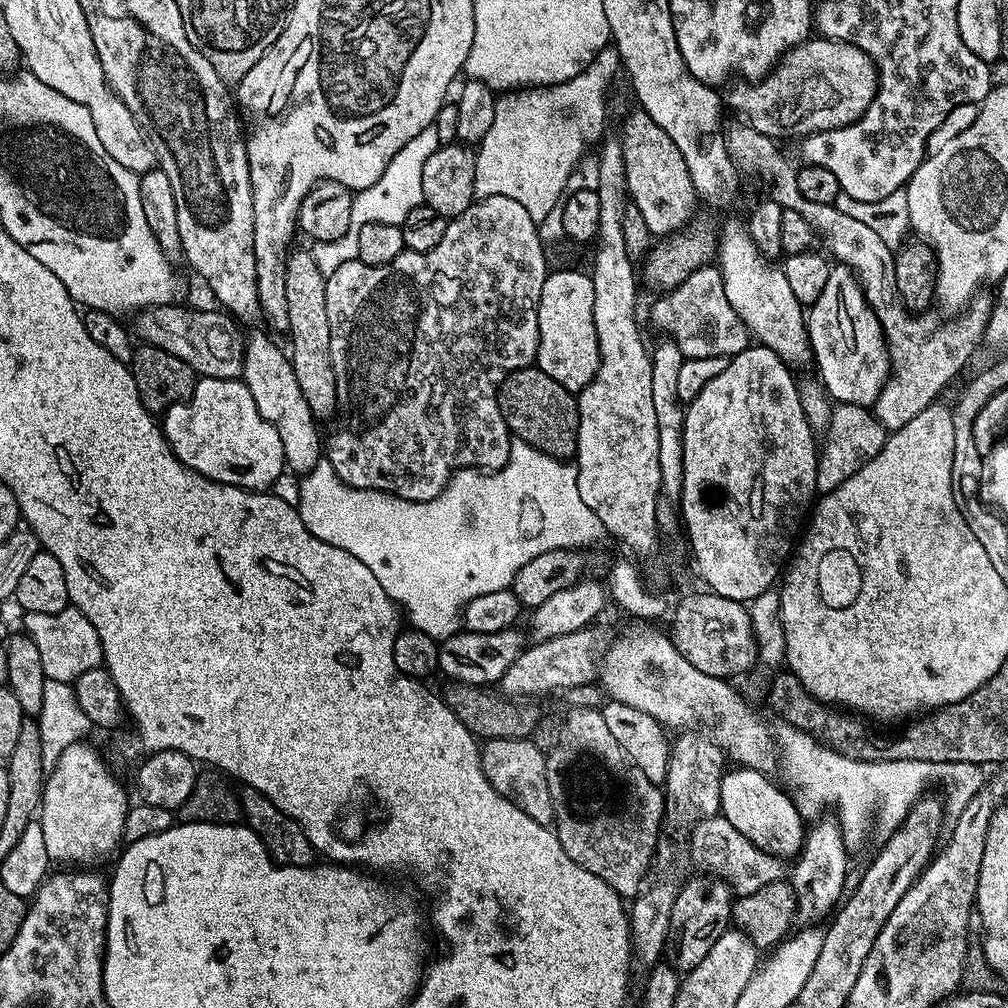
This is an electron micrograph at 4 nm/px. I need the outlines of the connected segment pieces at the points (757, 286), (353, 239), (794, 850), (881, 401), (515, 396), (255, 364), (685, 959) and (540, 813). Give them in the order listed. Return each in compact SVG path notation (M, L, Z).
M743 219L728 220L724 225L719 225L718 267L724 279L726 298L742 318L751 337L761 347L774 350L791 367L809 365L812 347L808 338L805 305L794 298L790 285L786 283L783 267L758 250Z
M435 127L422 130L415 138L410 138L398 154L390 158L386 170L382 170L382 178L374 182L374 186L359 189L353 195L352 209L350 210L350 226L353 231L342 234L342 238L334 238L334 242L315 242L311 245L310 251L314 262L318 264L318 270L327 278L338 270L346 262L358 257L358 234L355 229L366 226L370 222L386 222L387 224L398 224L410 214L410 210L420 207L424 203L422 194L422 169L426 167L426 158L434 154L434 150L440 148L441 142L436 133Z
M743 766L735 770L737 772L725 771L721 778L719 815L726 817L738 834L750 838L758 850L766 850L766 854L781 858L795 857L804 846L806 820L791 795L779 783L771 784L768 781L771 779L763 772Z
M746 122L739 123L734 125L733 128L731 125L726 132L729 158L734 161L741 173L749 172L752 176L760 176L761 182L768 187L767 195L774 202L778 202L778 206L782 206L784 210L794 210L794 214L802 214L802 218L808 220L808 223L812 225L819 237L821 234L828 248L826 249L827 253L834 258L837 256L835 259L839 263L847 265L848 268L851 268L856 273L860 282L860 289L864 291L864 297L868 300L868 305L874 309L876 316L880 319L880 325L884 327L884 342L888 345L888 357L892 363L892 370L888 374L888 380L878 394L874 411L878 423L889 433L897 432L899 428L906 426L906 422L910 422L910 418L922 414L922 410L926 410L926 406L937 403L939 396L936 395L963 370L968 359L972 356L972 351L978 346L981 347L984 331L992 313L993 297L991 295L984 296L985 294L973 296L968 307L963 309L955 318L948 318L945 324L928 324L927 315L913 314L909 309L905 308L896 289L893 249L888 248L873 229L863 222L858 222L857 219L850 218L849 215L838 210L834 204L809 202L798 190L797 169L795 167L792 168L791 162L780 153L781 145L777 141L771 140L766 134L758 134L758 130L754 130Z
M520 368L500 383L496 393L508 431L518 440L542 450L547 456L571 461L578 446L578 406L576 396L566 386L554 382L541 368Z
M264 332L249 335L244 341L244 385L250 390L250 398L254 398L254 406L258 406L258 414L271 422L274 430L278 430L278 438L282 438L287 471L292 474L312 472L322 460L322 432L320 436L317 416L302 396L289 353L280 349L271 340L273 337Z
M696 874L693 880L688 880L683 885L679 885L676 893L676 901L673 904L673 910L670 912L669 930L666 947L666 960L677 972L687 974L706 954L710 951L710 946L722 938L724 932L729 931L733 923L732 905L734 903L734 893L724 880L718 880L714 876L707 874Z
M530 738L484 740L480 750L482 770L486 774L490 786L494 786L494 790L498 790L498 794L502 794L510 802L514 802L514 806L518 806L523 812L530 814L530 818L534 818L534 822L551 825L554 820L554 815L552 816L554 797L550 794L548 785L550 765L544 761L544 756L546 756L545 749L538 747Z

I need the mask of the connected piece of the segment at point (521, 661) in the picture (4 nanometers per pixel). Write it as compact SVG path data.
M589 626L574 634L562 634L558 638L529 643L514 666L502 674L499 691L509 698L548 696L551 692L567 693L571 689L581 688L583 684L593 683L597 679L602 649L606 644L606 640L594 629Z

